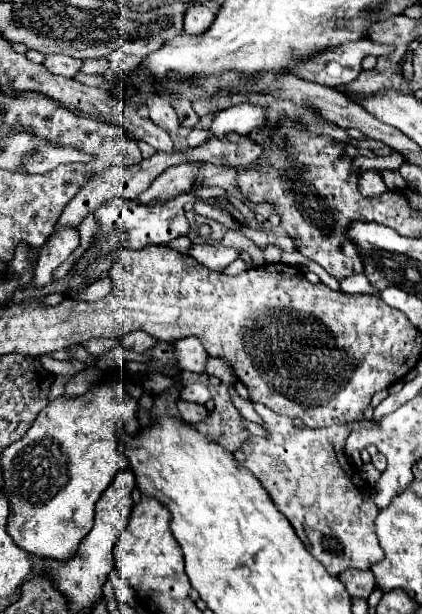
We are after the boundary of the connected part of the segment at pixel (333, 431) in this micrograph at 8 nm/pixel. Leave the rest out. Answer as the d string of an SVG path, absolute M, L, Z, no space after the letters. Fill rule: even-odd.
M254 404L256 412L264 420L264 430L266 436L250 436L236 452L234 458L248 468L260 484L266 488L270 494L272 502L276 508L290 520L292 528L296 530L298 538L306 546L306 550L326 566L330 574L340 574L342 570L348 568L358 568L358 570L368 570L372 564L380 562L384 558L384 552L378 544L378 538L374 534L374 518L378 514L378 506L372 502L370 486L362 478L352 478L352 466L346 458L344 446L350 436L350 428L344 422L336 422L328 428L302 428L292 422L288 416L274 414L270 408Z

